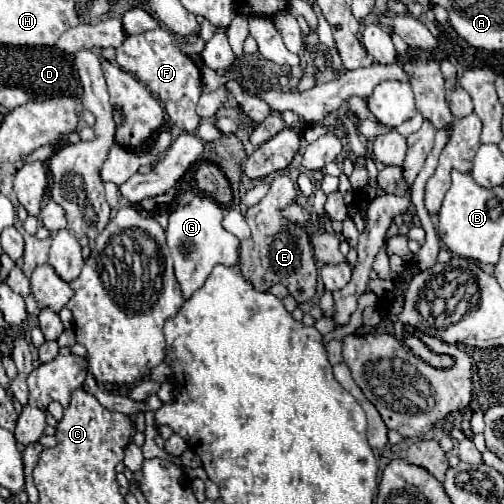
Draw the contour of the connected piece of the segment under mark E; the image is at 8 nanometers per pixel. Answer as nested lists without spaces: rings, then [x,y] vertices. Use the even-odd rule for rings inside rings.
[[[277,176],[271,182],[271,188],[267,196],[251,206],[245,214],[245,220],[251,228],[251,238],[241,242],[239,248],[239,266],[243,276],[261,292],[269,290],[273,284],[285,284],[289,288],[289,294],[299,302],[309,302],[315,296],[317,286],[317,266],[313,260],[313,246],[309,240],[307,230],[301,224],[295,224],[281,216],[283,208],[289,204],[295,204],[299,196],[297,184],[291,182],[287,176]]]

